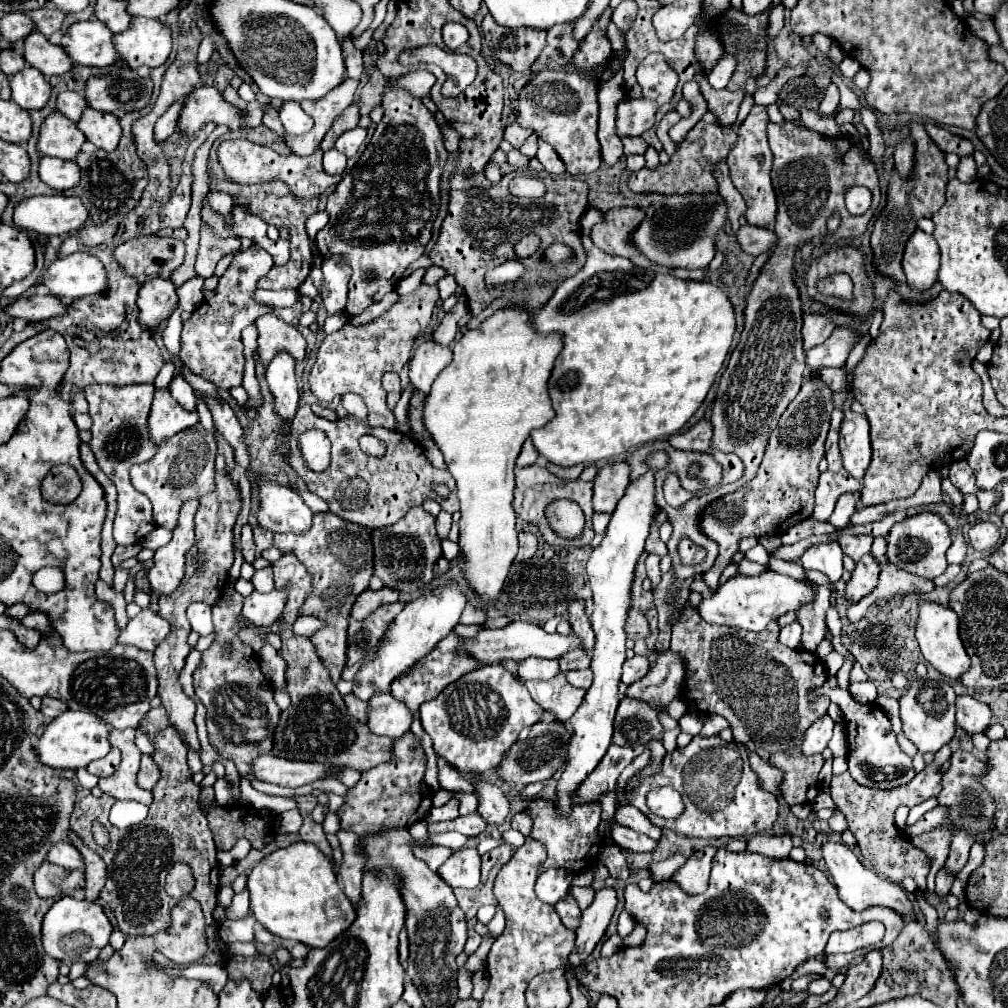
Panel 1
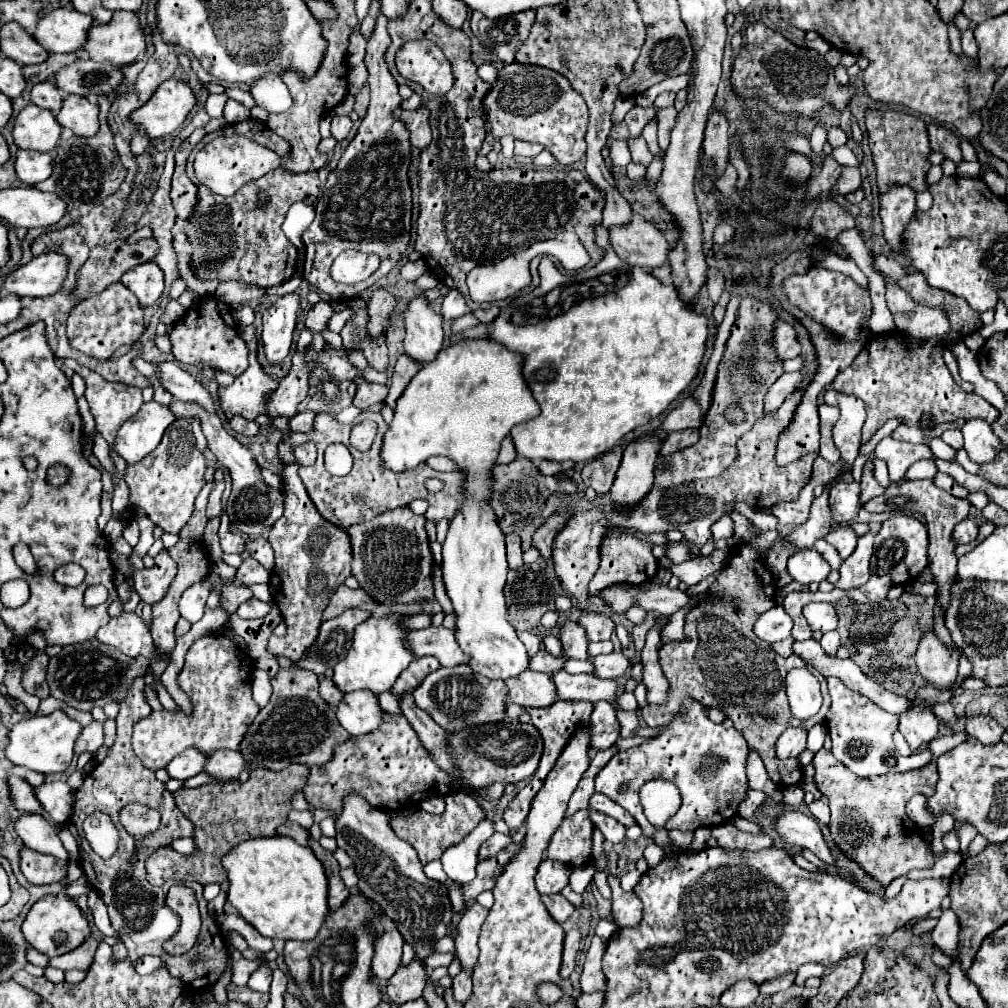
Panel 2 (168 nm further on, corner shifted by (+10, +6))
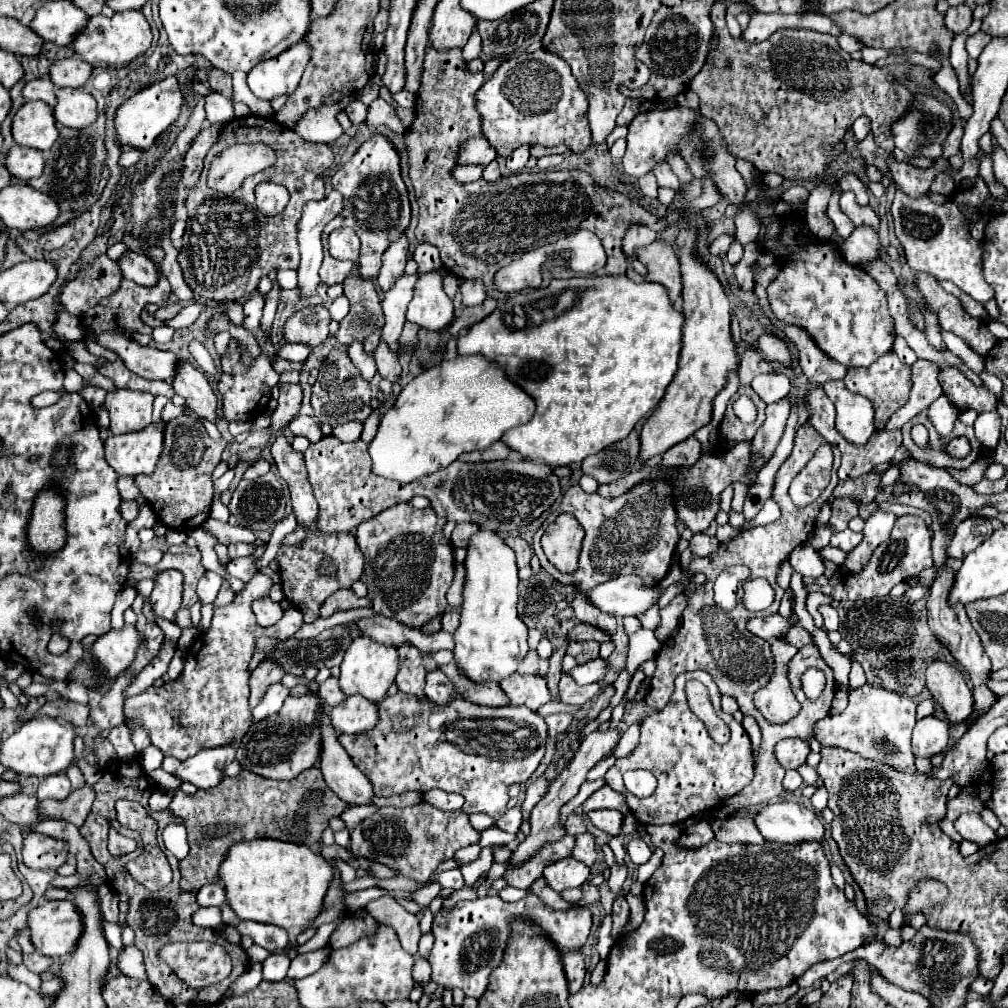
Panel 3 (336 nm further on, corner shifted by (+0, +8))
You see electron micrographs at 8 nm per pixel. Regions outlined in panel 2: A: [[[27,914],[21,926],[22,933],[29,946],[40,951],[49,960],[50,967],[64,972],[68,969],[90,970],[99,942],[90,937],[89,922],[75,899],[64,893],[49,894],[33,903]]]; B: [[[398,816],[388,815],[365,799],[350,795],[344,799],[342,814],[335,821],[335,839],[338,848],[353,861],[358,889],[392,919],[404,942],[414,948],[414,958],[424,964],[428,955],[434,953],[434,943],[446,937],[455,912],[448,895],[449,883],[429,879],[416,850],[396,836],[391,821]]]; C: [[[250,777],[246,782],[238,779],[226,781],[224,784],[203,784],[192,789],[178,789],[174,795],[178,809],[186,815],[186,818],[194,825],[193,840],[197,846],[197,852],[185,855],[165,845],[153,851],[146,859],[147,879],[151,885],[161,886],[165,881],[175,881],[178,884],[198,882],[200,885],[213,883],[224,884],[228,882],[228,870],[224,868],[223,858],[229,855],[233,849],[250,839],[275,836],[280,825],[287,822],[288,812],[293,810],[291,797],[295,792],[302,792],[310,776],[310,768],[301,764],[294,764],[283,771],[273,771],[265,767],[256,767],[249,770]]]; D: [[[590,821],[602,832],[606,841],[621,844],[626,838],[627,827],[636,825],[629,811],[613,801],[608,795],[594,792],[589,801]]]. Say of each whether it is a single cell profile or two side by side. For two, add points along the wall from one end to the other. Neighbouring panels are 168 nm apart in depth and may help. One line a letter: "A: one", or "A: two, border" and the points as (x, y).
A: two, border (89, 937), (72, 950), (51, 956), (48, 959)
B: one
C: one
D: two, border (590, 810), (593, 809), (612, 816), (626, 828)

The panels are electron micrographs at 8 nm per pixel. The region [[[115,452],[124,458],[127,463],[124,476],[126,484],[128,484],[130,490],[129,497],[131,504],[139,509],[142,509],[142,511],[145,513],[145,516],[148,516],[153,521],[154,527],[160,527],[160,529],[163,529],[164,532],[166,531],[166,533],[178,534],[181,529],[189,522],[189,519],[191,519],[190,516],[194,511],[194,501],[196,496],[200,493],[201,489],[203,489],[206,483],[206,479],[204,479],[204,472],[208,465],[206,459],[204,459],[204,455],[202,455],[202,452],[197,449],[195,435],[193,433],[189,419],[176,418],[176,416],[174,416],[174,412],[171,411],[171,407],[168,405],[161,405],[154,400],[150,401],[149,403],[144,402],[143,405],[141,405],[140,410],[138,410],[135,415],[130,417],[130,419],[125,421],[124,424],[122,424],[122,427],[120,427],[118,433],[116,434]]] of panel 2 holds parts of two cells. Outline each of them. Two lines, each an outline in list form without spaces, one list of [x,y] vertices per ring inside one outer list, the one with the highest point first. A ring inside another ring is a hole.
[[[144,402],[140,410],[122,424],[115,439],[115,452],[127,464],[134,464],[149,455],[160,444],[166,429],[176,420],[168,405]]]
[[[176,418],[154,451],[137,463],[127,464],[124,476],[130,490],[131,504],[142,509],[145,516],[153,521],[154,527],[178,534],[191,519],[196,496],[205,486],[204,472],[208,463],[204,458],[197,449],[189,419]]]

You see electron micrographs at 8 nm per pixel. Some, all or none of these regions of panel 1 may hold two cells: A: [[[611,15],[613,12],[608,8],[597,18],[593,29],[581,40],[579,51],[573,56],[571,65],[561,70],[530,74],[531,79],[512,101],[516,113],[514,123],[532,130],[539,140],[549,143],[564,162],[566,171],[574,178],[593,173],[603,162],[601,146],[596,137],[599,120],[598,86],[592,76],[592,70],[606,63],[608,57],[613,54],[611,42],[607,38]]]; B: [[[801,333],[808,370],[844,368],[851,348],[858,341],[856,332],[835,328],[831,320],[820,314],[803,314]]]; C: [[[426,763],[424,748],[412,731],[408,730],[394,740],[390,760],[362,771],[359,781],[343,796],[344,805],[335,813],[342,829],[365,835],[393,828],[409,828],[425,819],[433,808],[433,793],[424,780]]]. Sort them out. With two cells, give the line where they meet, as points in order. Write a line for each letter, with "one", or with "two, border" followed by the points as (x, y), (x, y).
A: one
B: two, border (835, 328), (824, 342), (817, 344), (806, 352)
C: one

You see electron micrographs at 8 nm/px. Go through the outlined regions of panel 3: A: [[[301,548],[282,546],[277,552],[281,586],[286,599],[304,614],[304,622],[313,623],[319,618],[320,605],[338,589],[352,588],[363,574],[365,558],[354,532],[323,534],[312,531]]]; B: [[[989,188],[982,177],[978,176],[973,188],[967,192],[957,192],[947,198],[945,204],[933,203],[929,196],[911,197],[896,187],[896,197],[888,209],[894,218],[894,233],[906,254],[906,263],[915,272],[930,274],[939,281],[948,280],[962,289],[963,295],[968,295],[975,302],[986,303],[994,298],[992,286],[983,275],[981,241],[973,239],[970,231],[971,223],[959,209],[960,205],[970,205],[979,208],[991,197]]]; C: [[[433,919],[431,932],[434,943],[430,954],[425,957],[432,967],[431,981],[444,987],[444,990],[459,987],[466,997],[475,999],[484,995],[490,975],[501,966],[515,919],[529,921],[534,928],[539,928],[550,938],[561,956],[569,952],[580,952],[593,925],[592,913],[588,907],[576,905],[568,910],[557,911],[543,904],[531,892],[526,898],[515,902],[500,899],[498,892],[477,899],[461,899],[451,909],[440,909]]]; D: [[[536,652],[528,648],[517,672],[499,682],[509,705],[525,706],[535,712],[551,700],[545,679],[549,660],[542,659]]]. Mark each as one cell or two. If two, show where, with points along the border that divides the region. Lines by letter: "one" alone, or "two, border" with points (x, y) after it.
A: one
B: one
C: one
D: two, border (517, 672), (531, 674), (544, 677)

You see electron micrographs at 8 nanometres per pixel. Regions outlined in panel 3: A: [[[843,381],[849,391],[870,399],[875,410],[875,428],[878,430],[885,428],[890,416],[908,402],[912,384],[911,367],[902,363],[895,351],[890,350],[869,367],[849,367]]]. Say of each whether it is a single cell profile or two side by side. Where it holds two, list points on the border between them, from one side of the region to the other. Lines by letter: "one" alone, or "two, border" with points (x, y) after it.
A: one

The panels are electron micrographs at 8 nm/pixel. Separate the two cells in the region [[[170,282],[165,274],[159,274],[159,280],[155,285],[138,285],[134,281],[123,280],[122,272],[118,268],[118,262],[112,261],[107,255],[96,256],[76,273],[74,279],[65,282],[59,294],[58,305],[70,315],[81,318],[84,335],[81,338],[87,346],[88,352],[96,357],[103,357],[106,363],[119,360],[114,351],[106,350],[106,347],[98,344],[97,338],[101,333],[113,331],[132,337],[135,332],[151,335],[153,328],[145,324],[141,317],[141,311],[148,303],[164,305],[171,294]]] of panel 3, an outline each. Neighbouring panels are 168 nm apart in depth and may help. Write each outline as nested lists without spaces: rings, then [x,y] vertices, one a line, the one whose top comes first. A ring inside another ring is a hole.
[[[107,254],[96,256],[79,269],[74,279],[65,282],[57,303],[70,315],[81,318],[117,289],[122,280],[117,261]]]
[[[161,273],[159,274],[159,280],[155,282],[155,285],[151,286],[138,285],[138,283],[130,280],[122,280],[122,282],[119,282],[118,288],[110,292],[108,297],[102,298],[98,305],[90,308],[89,312],[81,315],[81,327],[84,330],[84,335],[81,340],[85,342],[88,352],[99,358],[103,357],[106,359],[107,364],[113,363],[119,360],[119,357],[114,351],[106,350],[106,347],[98,344],[97,338],[101,333],[113,331],[126,334],[128,337],[132,337],[135,332],[151,335],[153,328],[142,321],[140,317],[141,311],[147,303],[164,305],[168,302],[168,297],[171,294],[170,286],[168,278],[165,277],[165,274]]]

